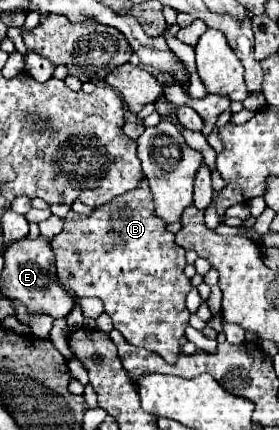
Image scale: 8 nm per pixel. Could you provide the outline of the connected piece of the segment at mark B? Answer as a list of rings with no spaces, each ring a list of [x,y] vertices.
[[[143,177],[139,187],[123,197],[101,205],[85,217],[69,211],[65,227],[53,237],[55,265],[59,281],[73,289],[77,297],[99,297],[115,329],[135,347],[159,353],[167,363],[175,363],[181,351],[179,339],[189,323],[185,297],[191,283],[185,277],[185,249],[175,243],[175,235],[151,213],[151,191]]]

